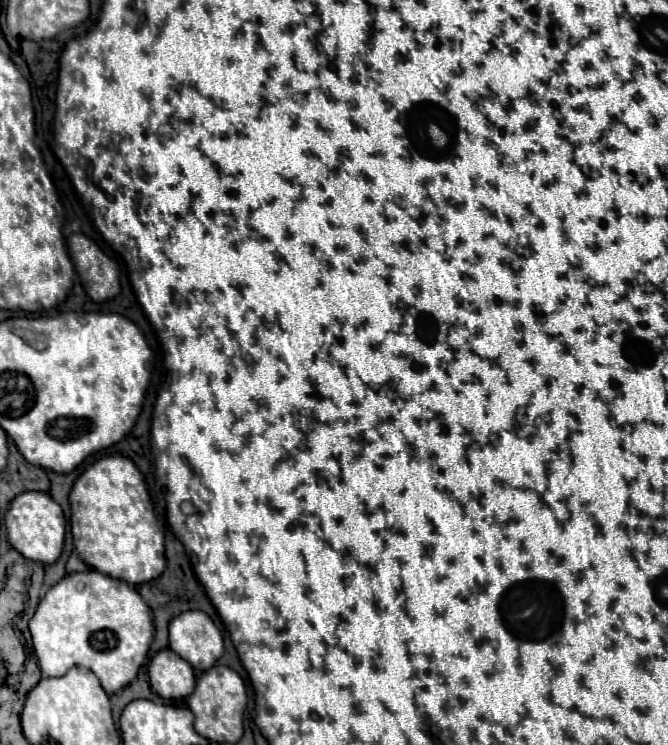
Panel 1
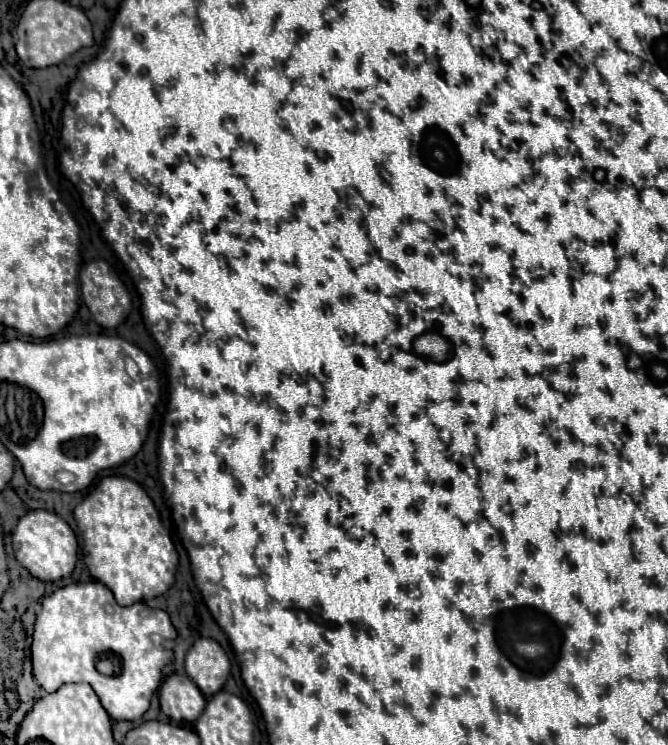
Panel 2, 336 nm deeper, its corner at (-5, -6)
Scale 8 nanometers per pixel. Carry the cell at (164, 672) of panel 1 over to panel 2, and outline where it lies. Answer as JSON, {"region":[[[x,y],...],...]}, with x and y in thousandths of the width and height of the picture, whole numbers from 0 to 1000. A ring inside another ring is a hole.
{"region":[[[256,905],[238,926],[238,942],[259,969],[292,969],[304,956],[307,934],[277,905]]]}

